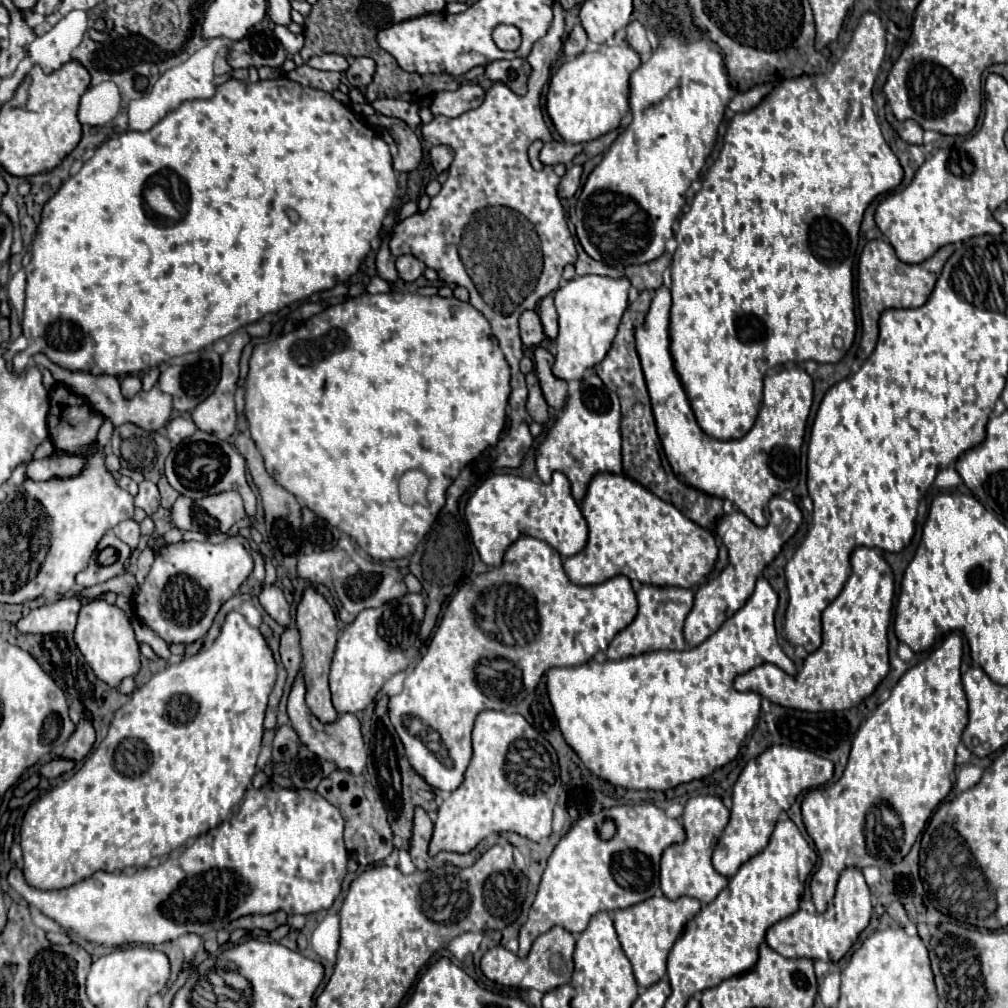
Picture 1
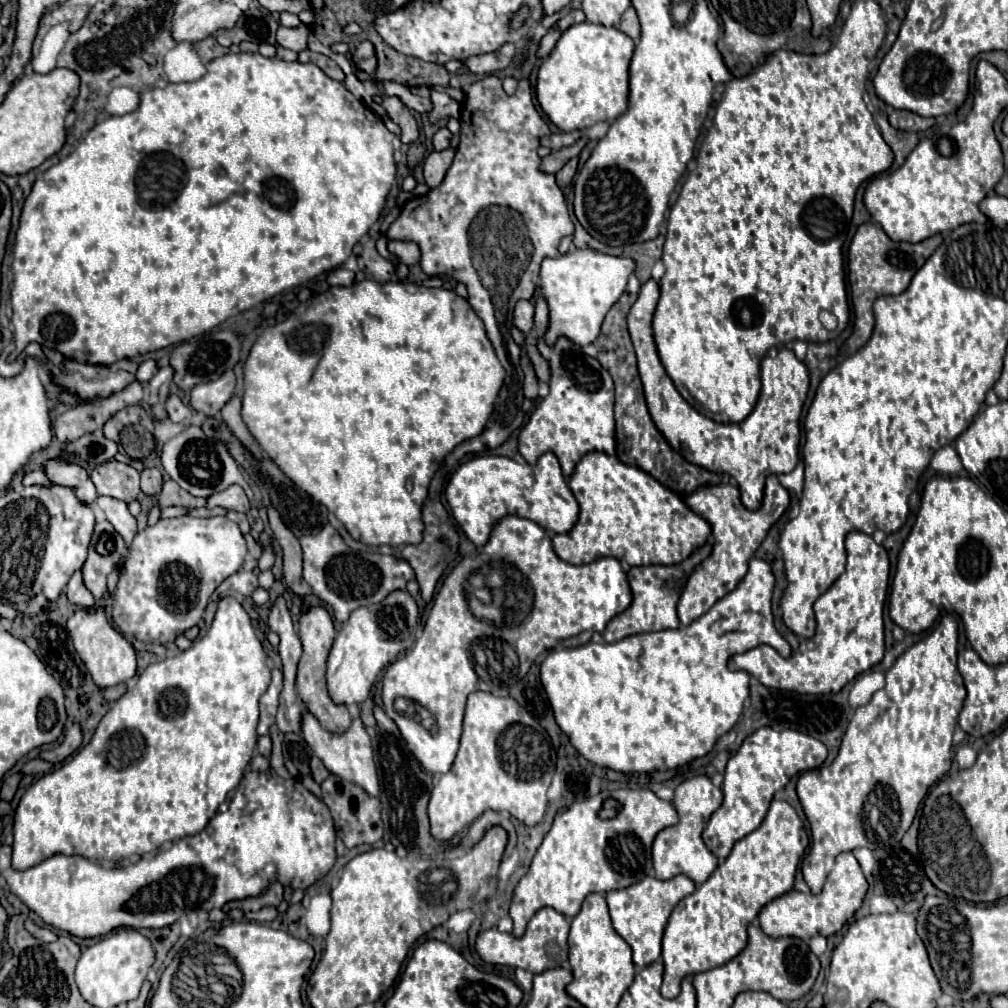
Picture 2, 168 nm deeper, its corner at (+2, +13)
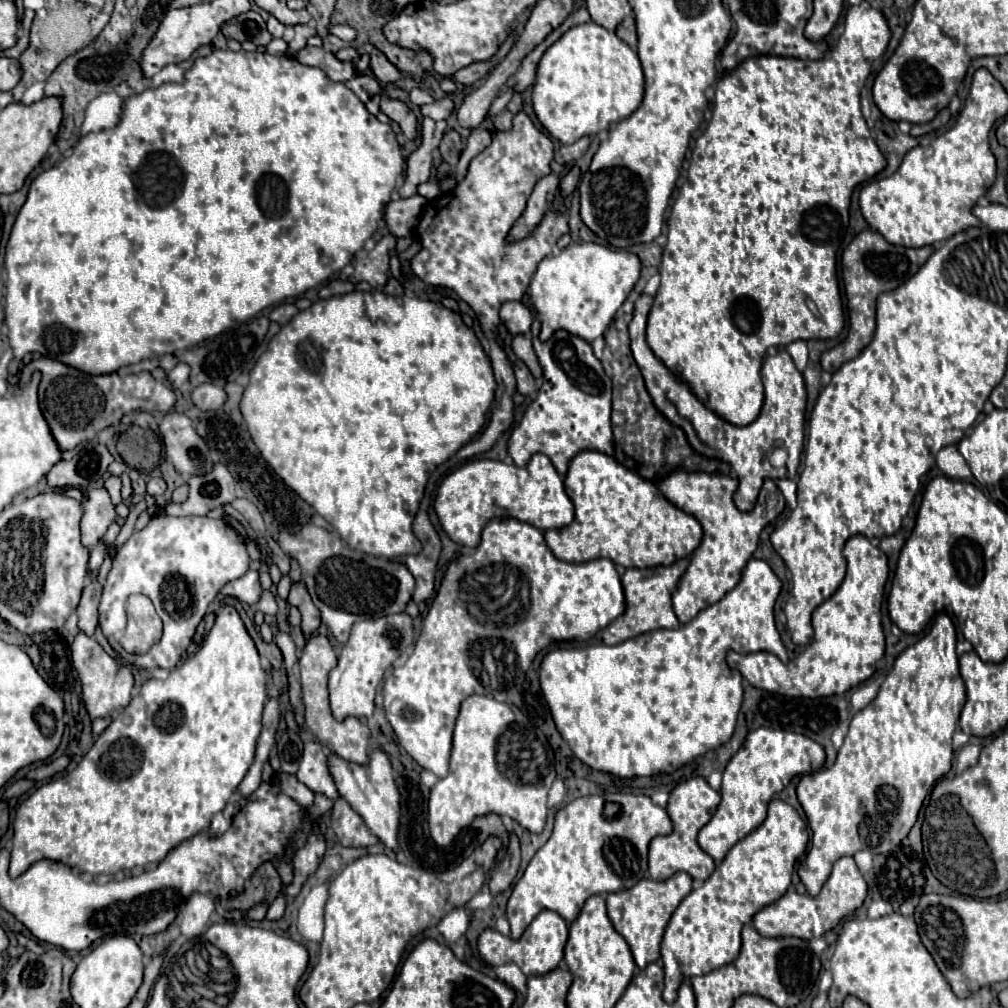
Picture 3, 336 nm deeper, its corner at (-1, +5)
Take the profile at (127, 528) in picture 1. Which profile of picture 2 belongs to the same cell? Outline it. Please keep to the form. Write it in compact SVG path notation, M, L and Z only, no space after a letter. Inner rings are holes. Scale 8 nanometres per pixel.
M98 497L96 505L104 511L106 519L112 523L112 527L124 537L126 545L130 545L132 537L136 535L136 519L130 515L126 503L112 499L112 497Z

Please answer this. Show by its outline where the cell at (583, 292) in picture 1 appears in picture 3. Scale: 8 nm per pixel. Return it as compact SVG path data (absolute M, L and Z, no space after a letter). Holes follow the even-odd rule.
M571 243L563 251L545 257L533 275L529 295L541 319L541 341L565 329L571 335L593 343L613 321L617 309L633 291L639 279L639 257L629 251L611 251L597 243Z

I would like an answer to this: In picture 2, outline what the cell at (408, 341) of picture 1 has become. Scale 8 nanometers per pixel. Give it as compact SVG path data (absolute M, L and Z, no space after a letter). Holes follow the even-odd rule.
M364 279L350 287L330 287L326 293L310 297L306 303L300 303L284 323L268 327L258 337L244 363L242 419L248 425L254 439L258 441L258 445L284 471L284 475L290 477L300 489L304 489L312 499L326 505L326 509L334 513L340 523L344 523L352 539L374 547L398 547L408 543L420 543L424 525L420 525L422 501L416 501L416 493L420 495L420 487L430 485L436 467L456 445L482 433L494 409L496 393L504 383L504 375L506 373L504 369L500 369L500 361L496 361L492 343L484 333L484 325L476 317L466 299L444 289L428 291L422 287L412 287L412 283L409 282L389 281L380 285L372 279ZM406 479L412 479L412 487L416 491L406 489Z

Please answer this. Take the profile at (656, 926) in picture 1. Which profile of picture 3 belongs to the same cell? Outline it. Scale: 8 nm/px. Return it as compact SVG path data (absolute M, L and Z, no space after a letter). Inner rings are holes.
M675 873L667 881L651 881L643 879L635 887L619 893L607 895L607 915L615 927L615 931L629 943L631 953L639 969L645 969L649 963L659 959L659 945L663 939L663 929L675 911L675 905L687 897L693 889L693 879L687 873Z

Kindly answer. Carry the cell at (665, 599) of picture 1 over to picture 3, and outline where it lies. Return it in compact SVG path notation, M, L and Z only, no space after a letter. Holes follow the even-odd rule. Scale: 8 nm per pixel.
M684 558L669 567L653 567L653 569L627 569L627 573L621 577L627 609L621 617L617 617L609 627L603 629L603 643L605 645L619 645L631 637L637 637L639 633L655 631L655 629L679 629L679 619L673 613L671 597L677 589L679 577L687 569L689 559Z

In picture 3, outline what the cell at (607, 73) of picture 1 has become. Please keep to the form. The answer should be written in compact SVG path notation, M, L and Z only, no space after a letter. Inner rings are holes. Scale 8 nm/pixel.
M589 21L571 27L559 41L555 41L539 61L537 79L533 83L533 109L543 127L559 139L563 145L575 143L583 135L597 135L609 129L613 123L627 119L643 99L643 71L637 53L615 33L603 29L601 25Z

